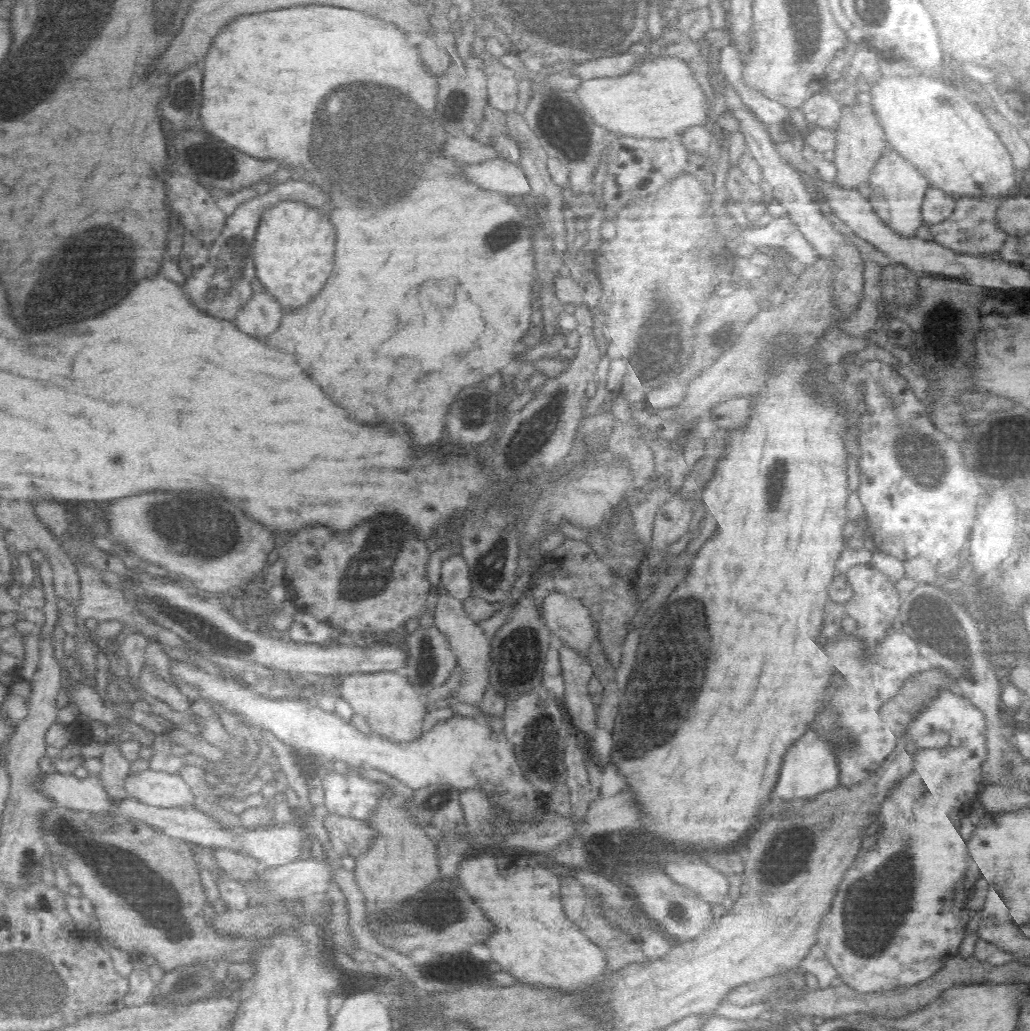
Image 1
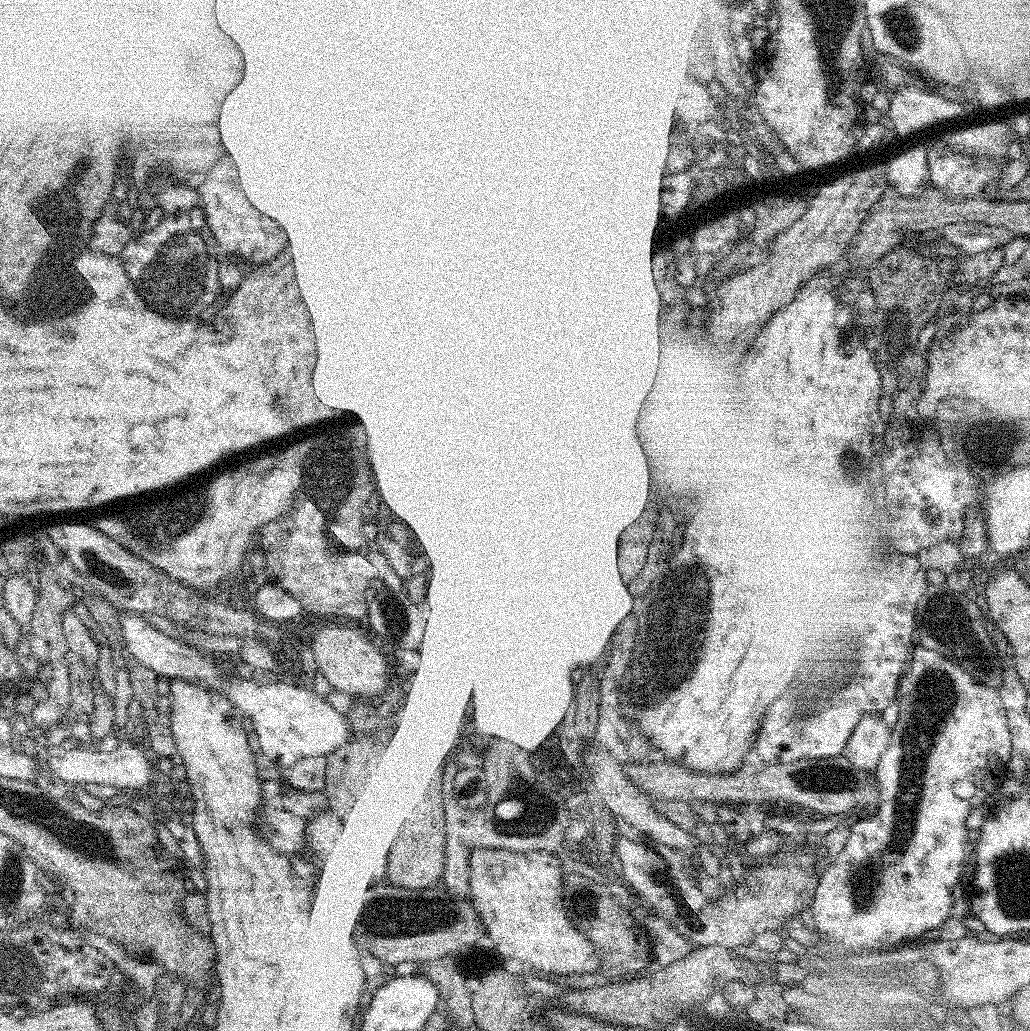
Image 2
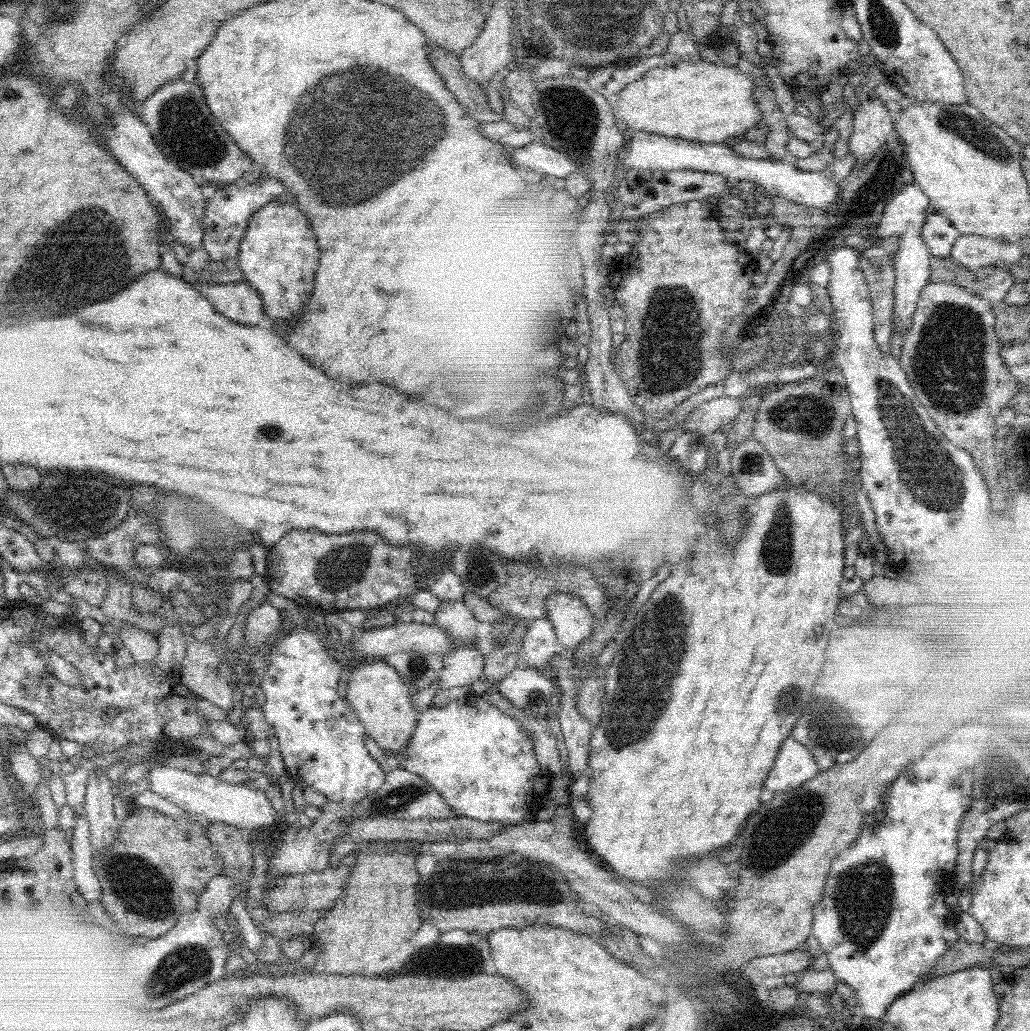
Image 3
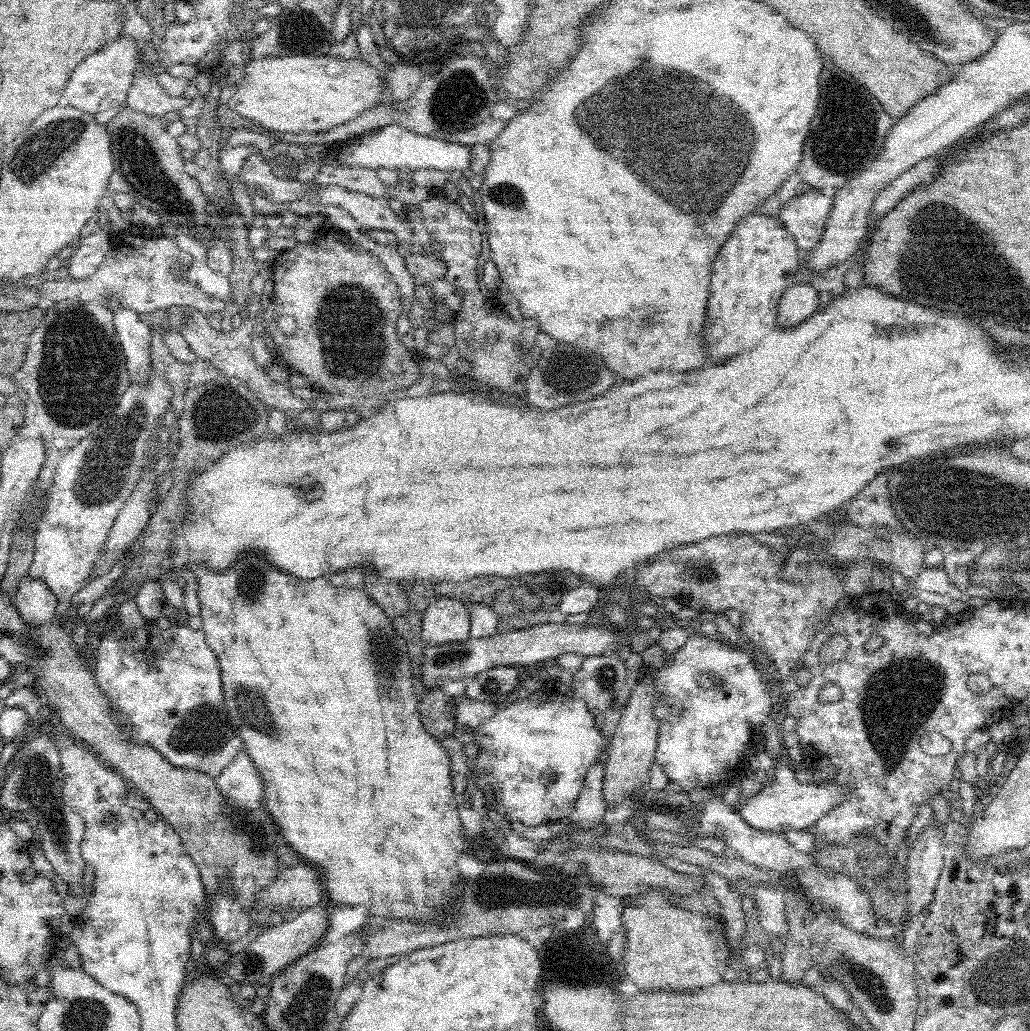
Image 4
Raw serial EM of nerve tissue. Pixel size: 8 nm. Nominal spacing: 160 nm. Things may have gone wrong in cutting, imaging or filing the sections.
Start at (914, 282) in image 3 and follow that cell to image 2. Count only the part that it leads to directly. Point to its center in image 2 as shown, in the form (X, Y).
(908, 173)

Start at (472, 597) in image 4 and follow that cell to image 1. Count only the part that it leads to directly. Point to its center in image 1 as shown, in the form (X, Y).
(574, 571)

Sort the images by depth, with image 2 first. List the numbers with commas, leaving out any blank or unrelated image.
2, 1, 3, 4

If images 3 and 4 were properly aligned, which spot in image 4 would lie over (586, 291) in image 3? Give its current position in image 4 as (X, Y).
(443, 291)

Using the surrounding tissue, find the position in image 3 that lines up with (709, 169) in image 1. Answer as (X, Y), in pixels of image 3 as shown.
(719, 184)

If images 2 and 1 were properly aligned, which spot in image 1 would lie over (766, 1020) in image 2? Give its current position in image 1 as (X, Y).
(749, 1019)

